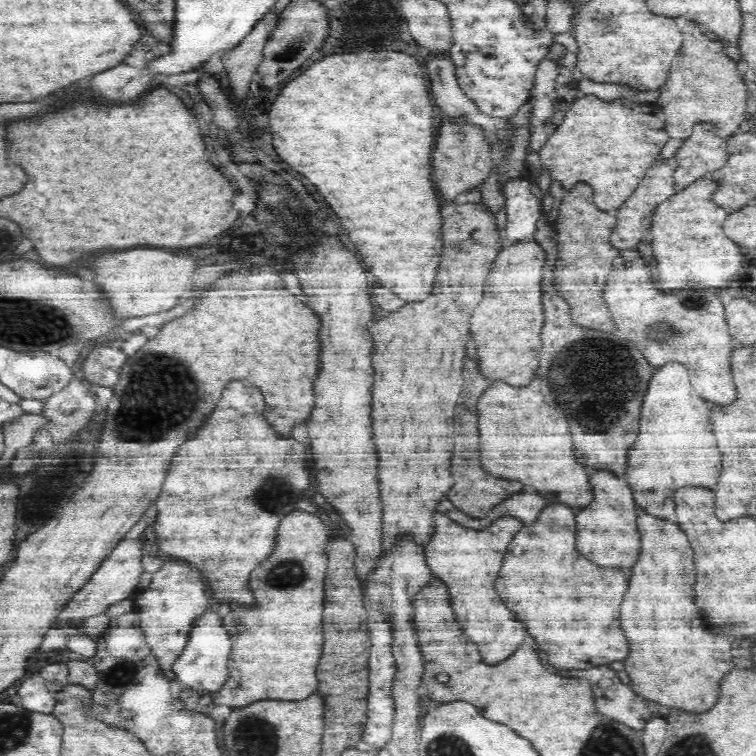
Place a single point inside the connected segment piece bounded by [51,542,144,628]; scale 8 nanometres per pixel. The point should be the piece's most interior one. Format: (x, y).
(117, 575)

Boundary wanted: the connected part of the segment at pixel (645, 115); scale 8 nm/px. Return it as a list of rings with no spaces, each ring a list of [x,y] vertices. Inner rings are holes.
[[[587,94],[583,98],[579,98],[572,102],[570,109],[566,111],[566,114],[560,122],[560,124],[556,127],[553,134],[550,134],[550,138],[546,138],[543,141],[543,145],[539,152],[539,157],[542,162],[543,168],[547,169],[551,180],[557,180],[560,184],[566,189],[570,190],[570,186],[574,186],[574,182],[578,182],[578,180],[582,180],[582,178],[586,178],[586,182],[590,182],[592,186],[594,186],[594,202],[596,205],[600,206],[600,209],[604,210],[616,210],[625,200],[636,190],[636,186],[638,186],[638,182],[642,180],[642,176],[646,174],[646,170],[652,166],[652,162],[660,156],[660,150],[662,150],[662,146],[668,142],[670,138],[668,138],[668,131],[664,130],[664,126],[666,126],[666,114],[664,114],[664,110],[660,108],[660,106],[656,106],[656,104],[644,104],[644,102],[632,102],[632,100],[624,97],[614,98],[612,102],[606,102],[606,100],[601,99],[600,97],[594,94]],[[590,154],[596,154],[596,162],[594,160],[590,160]],[[578,162],[584,162],[584,164],[606,164],[606,166],[578,166]]]

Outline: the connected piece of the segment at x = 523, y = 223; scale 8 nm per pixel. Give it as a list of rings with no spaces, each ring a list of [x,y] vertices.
[[[516,178],[506,186],[507,223],[505,225],[508,242],[531,240],[539,219],[540,200],[531,194],[529,182]]]

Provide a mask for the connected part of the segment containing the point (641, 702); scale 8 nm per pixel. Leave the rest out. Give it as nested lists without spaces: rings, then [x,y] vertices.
[[[598,666],[586,670],[584,674],[590,680],[598,712],[618,720],[639,734],[654,718],[654,713],[646,706],[646,700],[638,696],[630,686],[626,686],[618,678],[618,672],[610,666]]]

